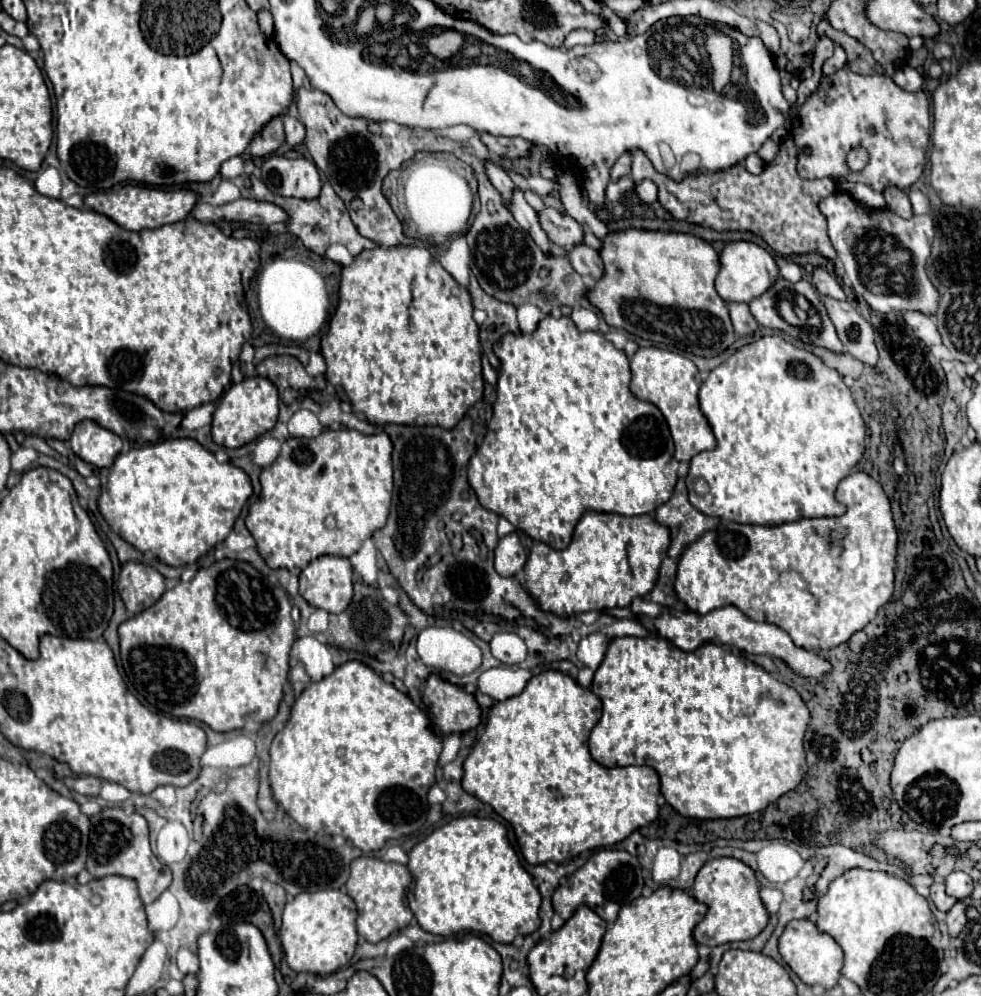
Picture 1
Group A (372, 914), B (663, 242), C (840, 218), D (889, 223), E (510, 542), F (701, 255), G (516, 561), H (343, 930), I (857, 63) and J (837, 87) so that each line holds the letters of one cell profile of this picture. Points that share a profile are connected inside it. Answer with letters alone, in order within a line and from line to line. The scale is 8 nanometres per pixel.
A
B F
C D
E G
H
I
J

